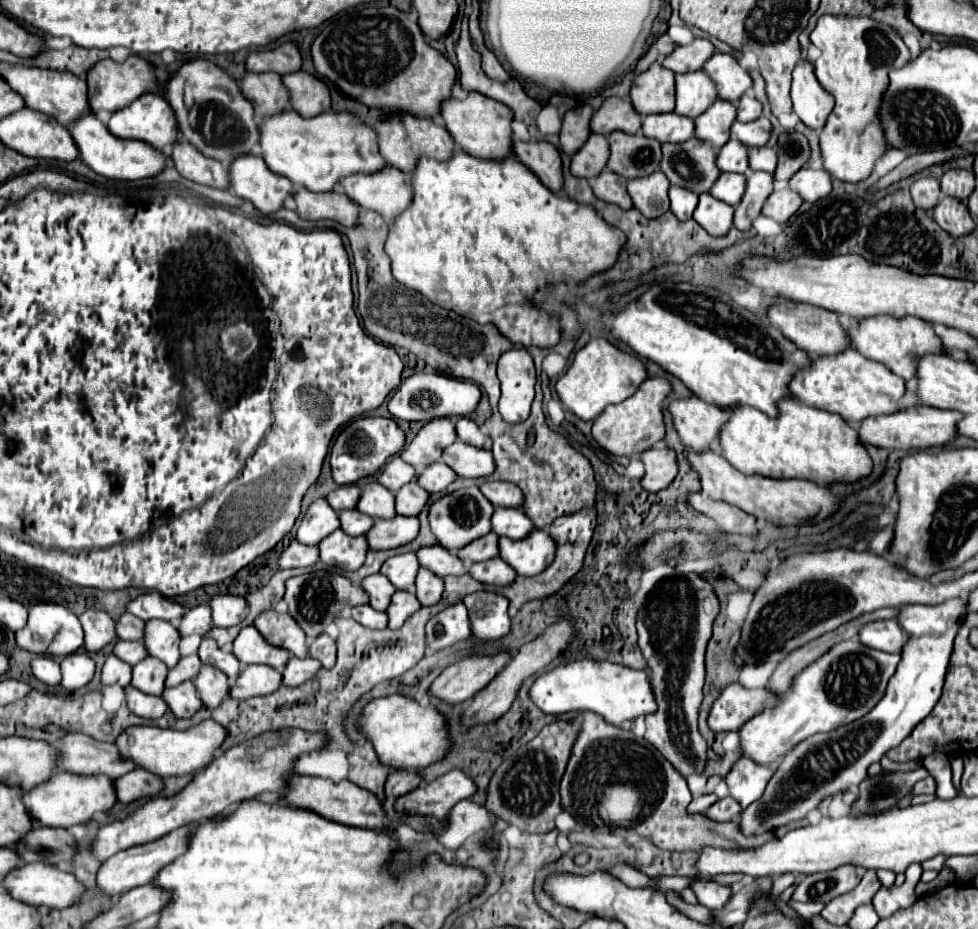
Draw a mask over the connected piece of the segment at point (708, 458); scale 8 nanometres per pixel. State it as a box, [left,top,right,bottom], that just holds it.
[686,447,836,525]

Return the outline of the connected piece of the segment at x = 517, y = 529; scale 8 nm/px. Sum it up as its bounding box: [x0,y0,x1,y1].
[492,507,534,539]

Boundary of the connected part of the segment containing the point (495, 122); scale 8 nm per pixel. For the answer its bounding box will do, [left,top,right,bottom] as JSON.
[440,91,512,159]

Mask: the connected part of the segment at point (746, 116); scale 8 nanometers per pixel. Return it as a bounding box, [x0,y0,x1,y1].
[738,93,762,121]

